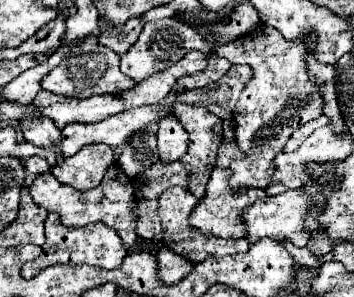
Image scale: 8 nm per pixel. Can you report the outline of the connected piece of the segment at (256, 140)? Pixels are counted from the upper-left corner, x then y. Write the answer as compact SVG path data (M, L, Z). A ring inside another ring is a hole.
M258 26L234 42L216 48L216 54L226 60L246 60L246 64L254 68L254 78L242 90L232 118L236 142L244 158L230 164L232 176L228 184L234 192L242 188L266 188L266 184L270 184L270 172L274 172L274 156L284 150L292 132L322 116L320 86L310 80L306 68L308 48L302 40L284 40L276 28Z

